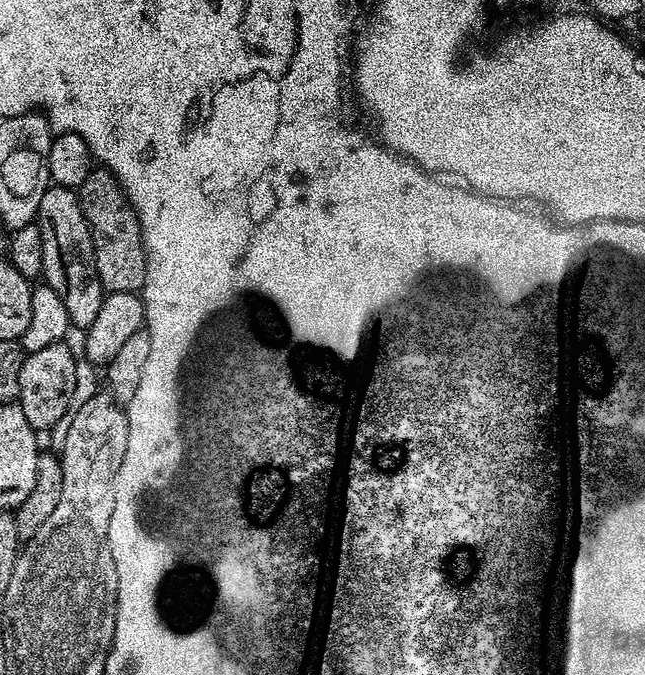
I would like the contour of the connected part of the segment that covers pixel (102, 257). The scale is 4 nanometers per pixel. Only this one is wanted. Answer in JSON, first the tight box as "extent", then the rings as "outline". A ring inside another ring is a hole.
{"extent":[78,166,144,293],"outline":[[[103,166],[93,167],[86,182],[82,182],[78,195],[92,239],[96,279],[100,281],[105,293],[139,293],[144,287],[144,239],[140,233],[140,220],[136,211],[120,188],[115,174]]]}

